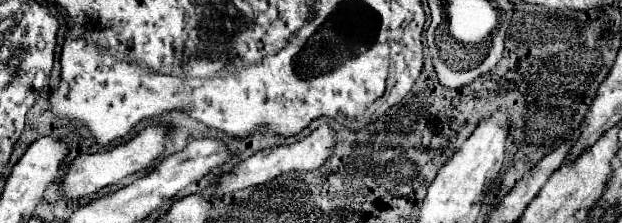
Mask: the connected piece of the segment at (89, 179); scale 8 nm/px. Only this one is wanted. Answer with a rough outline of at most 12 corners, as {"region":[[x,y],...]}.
{"region":[[147,126],[107,152],[79,154],[61,196],[87,198],[157,160],[169,130]]}

